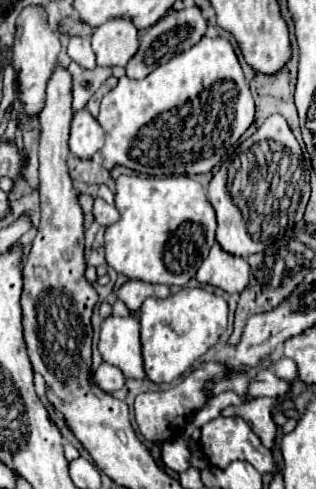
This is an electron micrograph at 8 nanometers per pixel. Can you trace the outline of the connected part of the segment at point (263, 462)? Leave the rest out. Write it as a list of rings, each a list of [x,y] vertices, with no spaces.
[[[220,416],[212,422],[208,422],[206,426],[201,428],[201,451],[208,458],[209,465],[216,468],[226,468],[230,462],[244,458],[246,462],[250,462],[258,472],[274,472],[274,458],[270,454],[270,450],[266,450],[260,442],[260,438],[250,432],[250,426],[246,424],[244,418],[240,416]]]

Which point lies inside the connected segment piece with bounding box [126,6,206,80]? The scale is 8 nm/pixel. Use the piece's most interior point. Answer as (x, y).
(176, 32)

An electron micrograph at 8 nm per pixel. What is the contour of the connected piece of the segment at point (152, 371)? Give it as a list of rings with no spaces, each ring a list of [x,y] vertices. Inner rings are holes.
[[[182,288],[178,294],[166,300],[144,300],[138,318],[142,326],[146,376],[154,382],[174,382],[224,334],[228,324],[228,304],[222,296],[202,288]]]

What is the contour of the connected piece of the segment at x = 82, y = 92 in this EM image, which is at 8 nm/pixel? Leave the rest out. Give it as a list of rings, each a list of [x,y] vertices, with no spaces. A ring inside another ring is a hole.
[[[76,62],[68,66],[74,86],[72,86],[72,110],[82,110],[90,96],[106,82],[106,78],[112,74],[110,68],[94,68],[94,70],[84,70]]]

